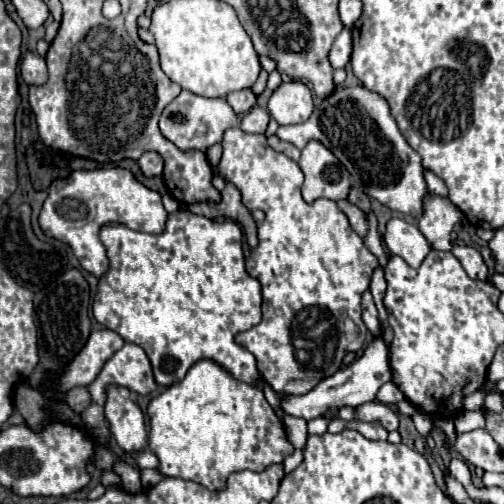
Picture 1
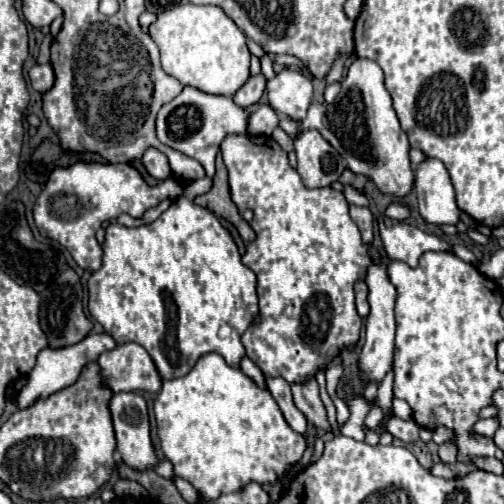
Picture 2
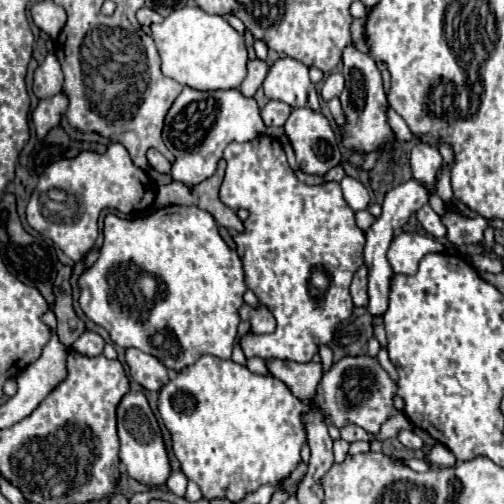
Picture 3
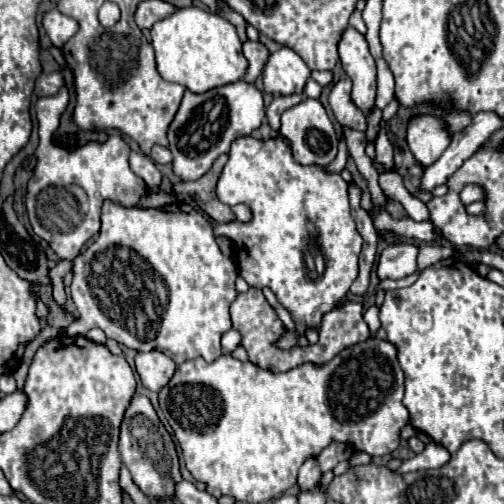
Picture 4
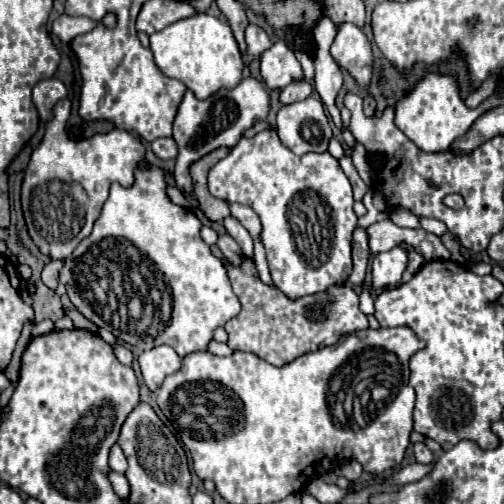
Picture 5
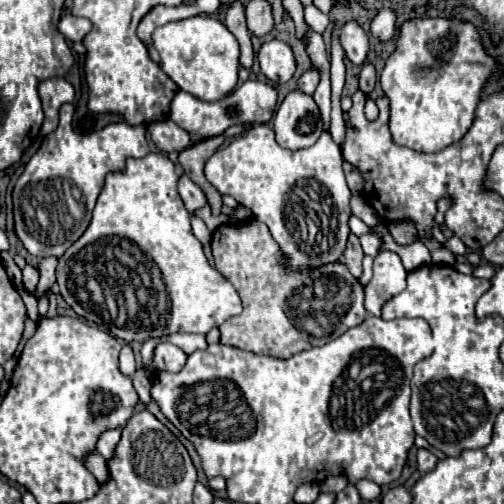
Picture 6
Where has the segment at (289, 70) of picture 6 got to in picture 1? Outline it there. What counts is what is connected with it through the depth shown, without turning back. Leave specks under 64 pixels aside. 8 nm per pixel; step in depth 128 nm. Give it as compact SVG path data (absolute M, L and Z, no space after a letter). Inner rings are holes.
M284 82L268 100L268 112L278 124L300 124L314 110L312 92L304 82Z

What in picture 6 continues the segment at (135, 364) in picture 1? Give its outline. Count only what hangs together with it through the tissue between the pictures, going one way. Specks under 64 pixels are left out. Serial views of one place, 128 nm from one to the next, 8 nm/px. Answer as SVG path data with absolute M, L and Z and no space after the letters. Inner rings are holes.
M160 342L156 348L154 348L154 356L152 356L152 364L150 368L156 372L180 372L186 364L186 354L170 344L170 342Z

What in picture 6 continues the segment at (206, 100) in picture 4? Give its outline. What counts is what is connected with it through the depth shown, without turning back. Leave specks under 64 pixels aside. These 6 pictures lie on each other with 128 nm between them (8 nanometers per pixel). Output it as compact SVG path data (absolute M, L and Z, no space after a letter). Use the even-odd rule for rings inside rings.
M246 80L242 86L238 86L236 90L232 90L230 94L226 94L224 98L220 98L216 102L204 102L192 94L180 90L172 100L168 118L190 134L190 144L198 144L200 140L224 134L234 124L246 124L246 122L250 122L250 124L262 122L264 124L264 122L268 122L274 114L276 98L278 98L276 90L270 84L258 82L258 80ZM182 174L178 178L178 194L180 194L180 198L182 198L188 212L194 212L196 208L202 208L206 204L204 192L186 174Z

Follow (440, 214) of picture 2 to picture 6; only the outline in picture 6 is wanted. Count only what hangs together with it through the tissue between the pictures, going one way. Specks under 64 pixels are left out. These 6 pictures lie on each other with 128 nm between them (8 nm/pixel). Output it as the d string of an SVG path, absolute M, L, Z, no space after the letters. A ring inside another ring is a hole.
M414 18L402 24L396 52L386 60L382 90L390 98L390 132L396 144L416 152L440 152L458 142L472 126L480 92L494 72L496 60L480 44L478 30L468 22Z

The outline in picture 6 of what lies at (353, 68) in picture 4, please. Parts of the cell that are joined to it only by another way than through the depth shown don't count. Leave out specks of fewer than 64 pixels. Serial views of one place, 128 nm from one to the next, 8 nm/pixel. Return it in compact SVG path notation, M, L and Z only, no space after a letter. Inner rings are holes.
M356 22L344 24L342 32L340 32L340 42L346 50L346 58L352 64L362 66L362 62L366 60L366 54L368 54L368 36L366 36L366 32Z

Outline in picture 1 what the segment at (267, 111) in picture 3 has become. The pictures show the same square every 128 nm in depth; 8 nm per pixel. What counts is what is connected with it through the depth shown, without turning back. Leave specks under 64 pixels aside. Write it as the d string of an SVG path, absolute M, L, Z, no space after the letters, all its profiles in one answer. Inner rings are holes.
M256 106L256 108L252 108L252 112L248 112L248 114L242 116L240 128L244 132L248 132L248 134L264 134L264 130L268 126L268 118L270 118L268 112L264 108Z

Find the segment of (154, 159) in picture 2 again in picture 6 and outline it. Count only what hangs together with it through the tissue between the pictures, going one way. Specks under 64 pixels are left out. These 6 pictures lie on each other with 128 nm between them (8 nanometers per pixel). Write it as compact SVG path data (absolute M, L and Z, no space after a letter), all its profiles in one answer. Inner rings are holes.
M162 120L158 124L150 124L148 128L154 146L160 152L182 152L190 144L190 134L176 126L172 120Z

